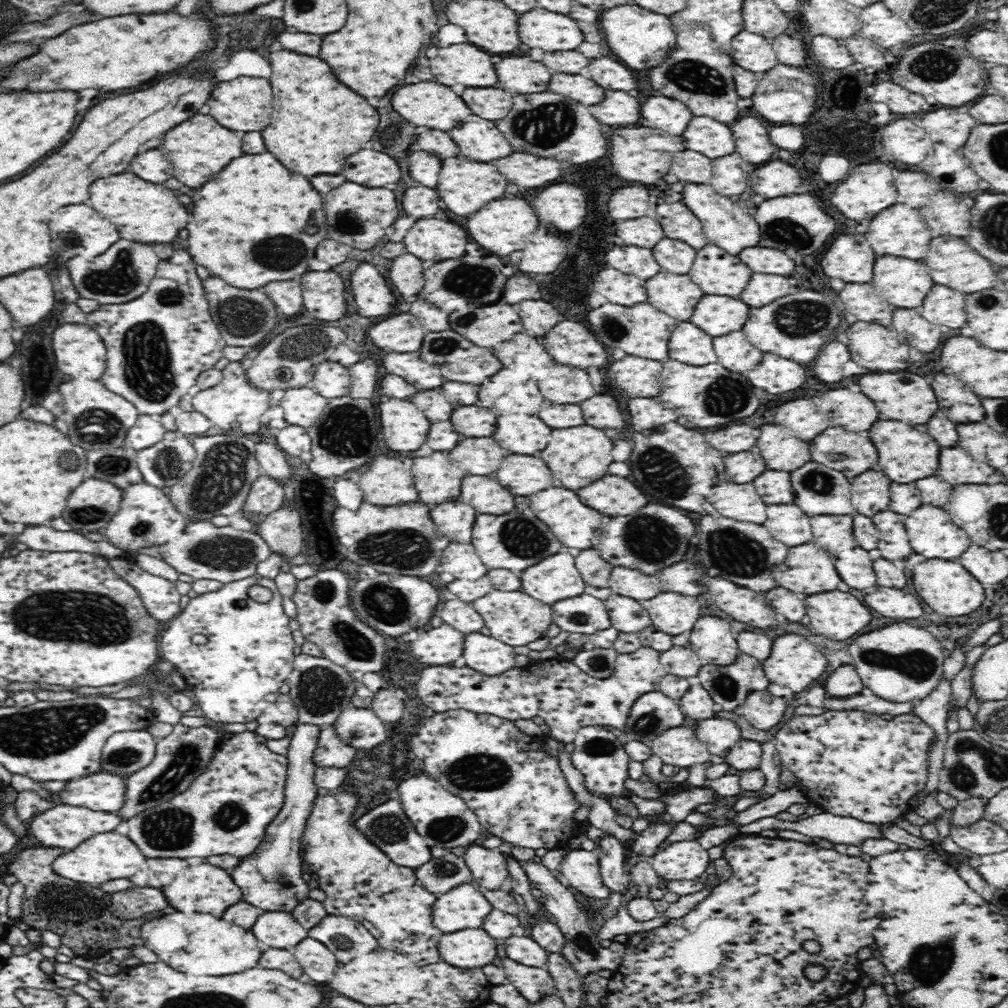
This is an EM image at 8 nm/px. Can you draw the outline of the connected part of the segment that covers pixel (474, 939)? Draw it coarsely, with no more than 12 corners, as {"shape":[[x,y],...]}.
{"shape":[[482,927],[443,934],[441,961],[461,969],[493,964],[499,940]]}

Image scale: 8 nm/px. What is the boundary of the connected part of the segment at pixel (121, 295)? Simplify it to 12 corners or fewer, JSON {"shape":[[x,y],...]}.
{"shape":[[120,240],[68,260],[80,296],[130,302],[156,276],[150,244]]}

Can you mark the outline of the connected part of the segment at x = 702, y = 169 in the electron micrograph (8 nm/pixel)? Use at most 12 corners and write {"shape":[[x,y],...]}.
{"shape":[[684,149],[670,172],[680,181],[708,183],[712,159]]}

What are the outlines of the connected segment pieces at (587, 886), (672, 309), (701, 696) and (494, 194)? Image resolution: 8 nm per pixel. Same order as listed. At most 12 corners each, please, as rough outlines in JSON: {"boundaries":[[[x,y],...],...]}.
{"boundaries":[[[568,850],[562,880],[588,902],[608,898],[599,857]],[[685,274],[645,281],[647,302],[688,321],[704,291]],[[700,684],[691,686],[677,703],[697,722],[722,710]],[[442,160],[440,198],[458,216],[504,196],[494,164]]]}

